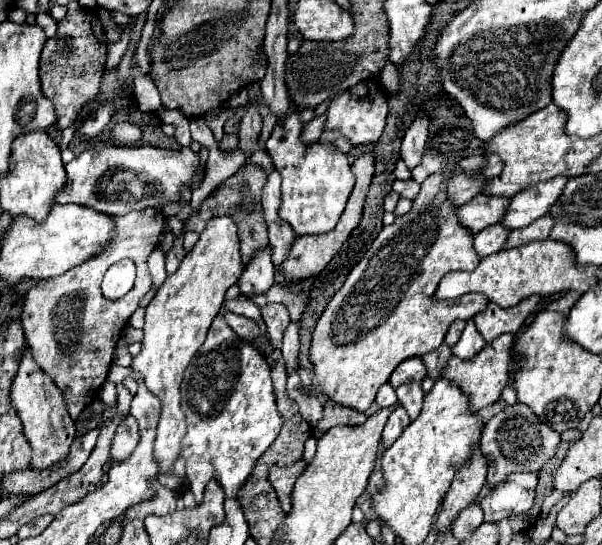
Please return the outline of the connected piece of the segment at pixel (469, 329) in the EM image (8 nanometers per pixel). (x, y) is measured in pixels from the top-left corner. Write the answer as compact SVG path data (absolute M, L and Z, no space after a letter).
M467 321L467 327L465 327L461 339L451 347L451 351L455 357L467 361L467 359L473 359L483 347L485 347L485 341L483 341L481 333L473 325L473 321Z

